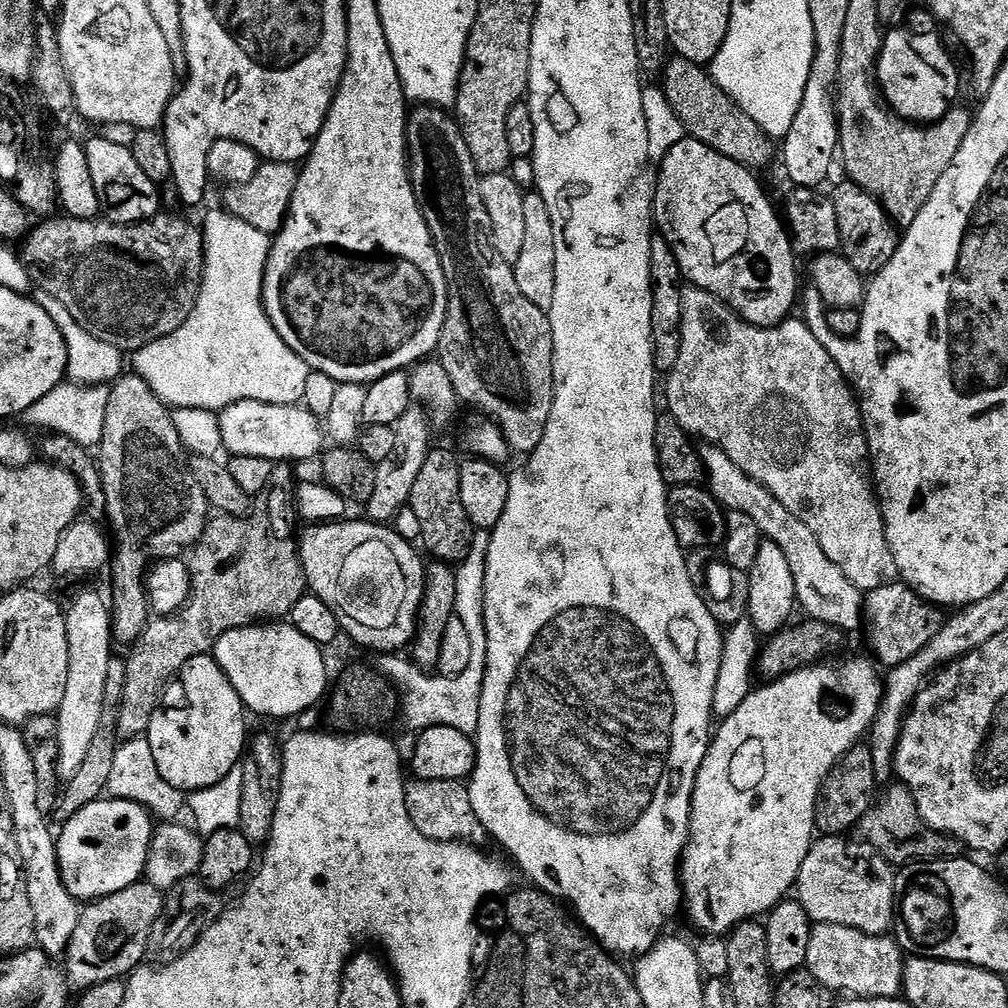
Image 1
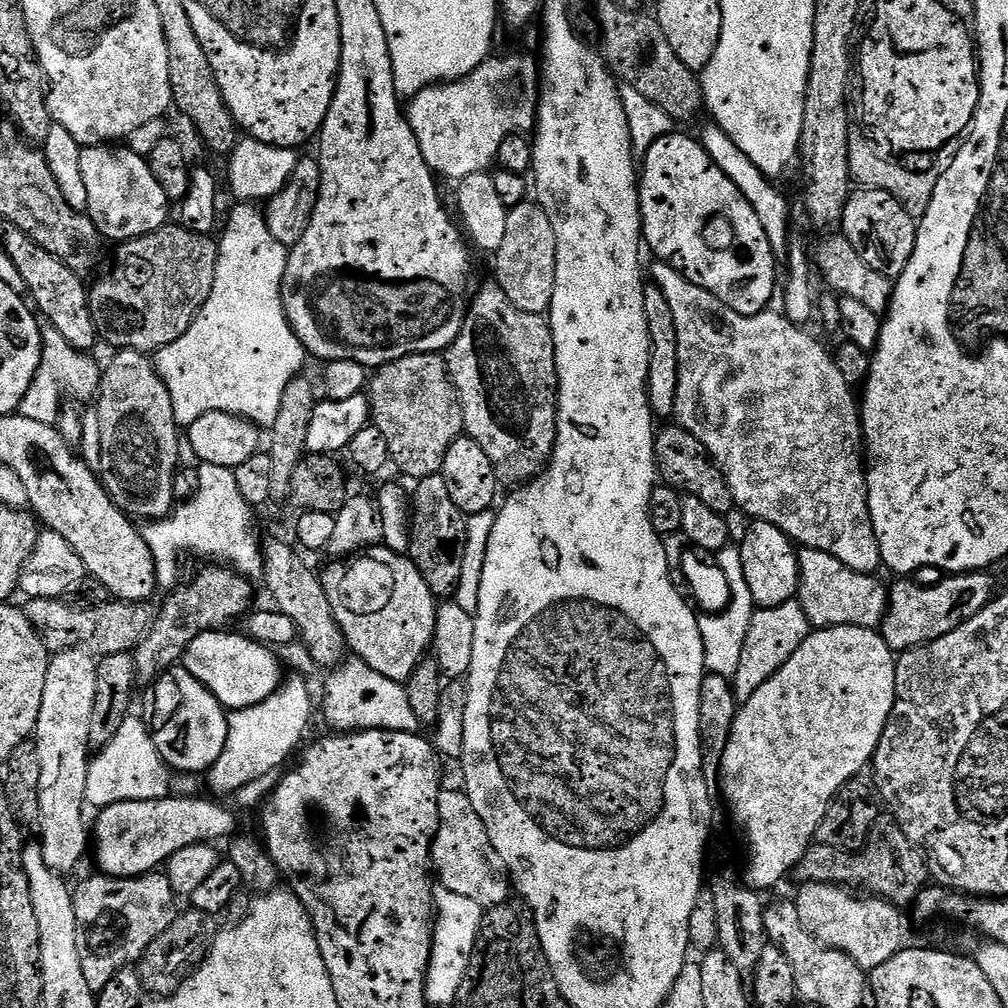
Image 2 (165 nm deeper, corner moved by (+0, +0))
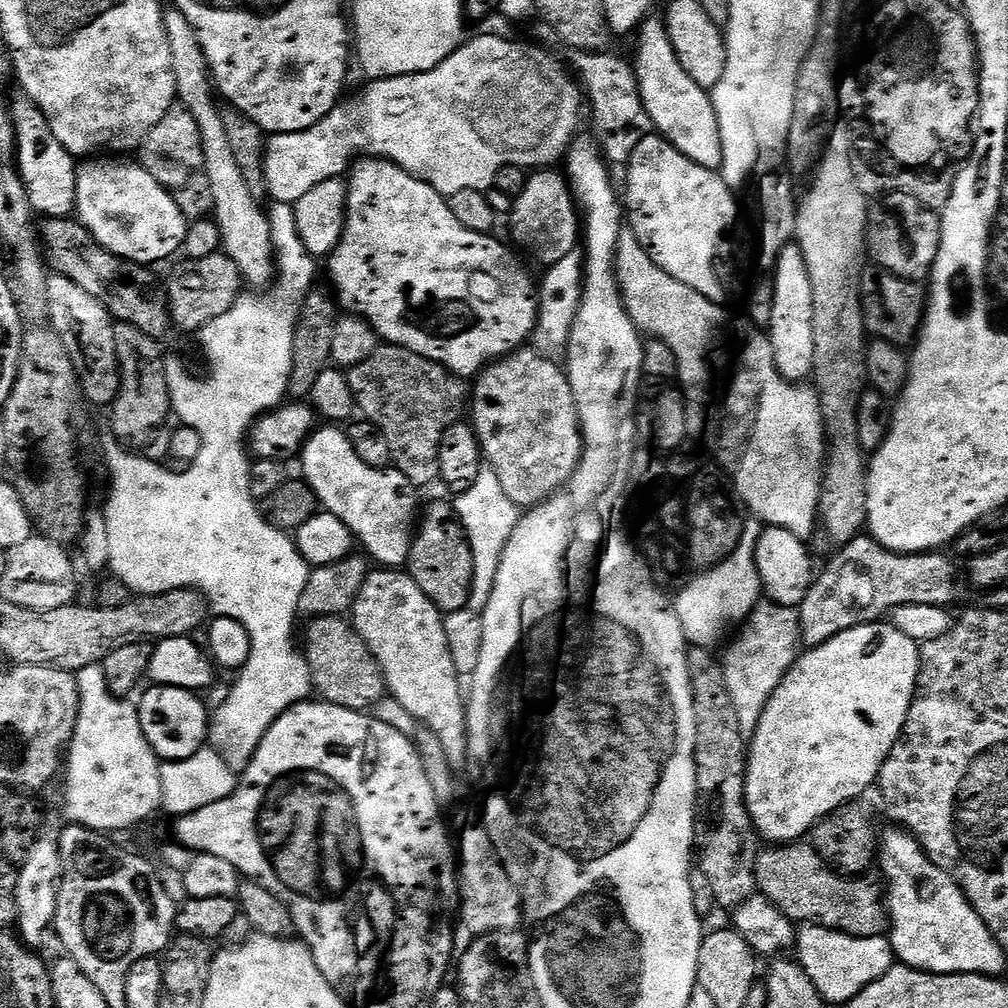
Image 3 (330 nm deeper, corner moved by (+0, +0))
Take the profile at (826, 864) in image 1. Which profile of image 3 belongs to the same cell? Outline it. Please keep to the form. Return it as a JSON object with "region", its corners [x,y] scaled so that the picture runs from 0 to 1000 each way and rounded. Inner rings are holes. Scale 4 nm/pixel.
{"region":[[[798,919],[791,924],[788,944],[791,944],[792,955],[804,970],[813,991],[822,997],[840,997],[854,982],[863,978],[863,974],[875,970],[875,966],[883,963],[887,955],[885,938],[876,928],[845,930],[828,925],[827,922],[809,919]]]}

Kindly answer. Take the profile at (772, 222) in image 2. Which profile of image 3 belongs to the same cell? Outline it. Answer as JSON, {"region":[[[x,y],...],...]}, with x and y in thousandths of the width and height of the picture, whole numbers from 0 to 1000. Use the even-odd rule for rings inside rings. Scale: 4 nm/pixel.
{"region":[[[642,17],[635,24],[632,36],[634,42],[631,60],[627,62],[628,72],[635,99],[650,130],[690,164],[711,170],[716,159],[715,135],[703,90],[681,73],[669,54],[663,30],[654,17]]]}

